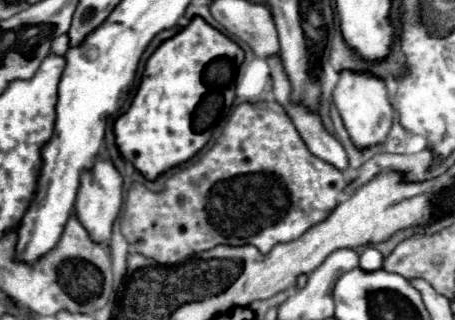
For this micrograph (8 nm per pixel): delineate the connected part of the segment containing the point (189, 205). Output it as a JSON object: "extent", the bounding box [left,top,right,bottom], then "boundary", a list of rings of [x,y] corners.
{"extent":[121,102,347,264],"boundary":[[[245,102],[235,106],[217,144],[205,152],[199,162],[171,176],[161,194],[153,194],[141,184],[133,184],[129,188],[127,202],[121,212],[121,232],[135,252],[159,264],[177,264],[189,254],[205,252],[219,244],[253,244],[265,254],[275,244],[291,242],[313,224],[325,220],[339,204],[339,196],[345,186],[347,182],[341,170],[319,160],[307,150],[283,106],[277,102]]]}

